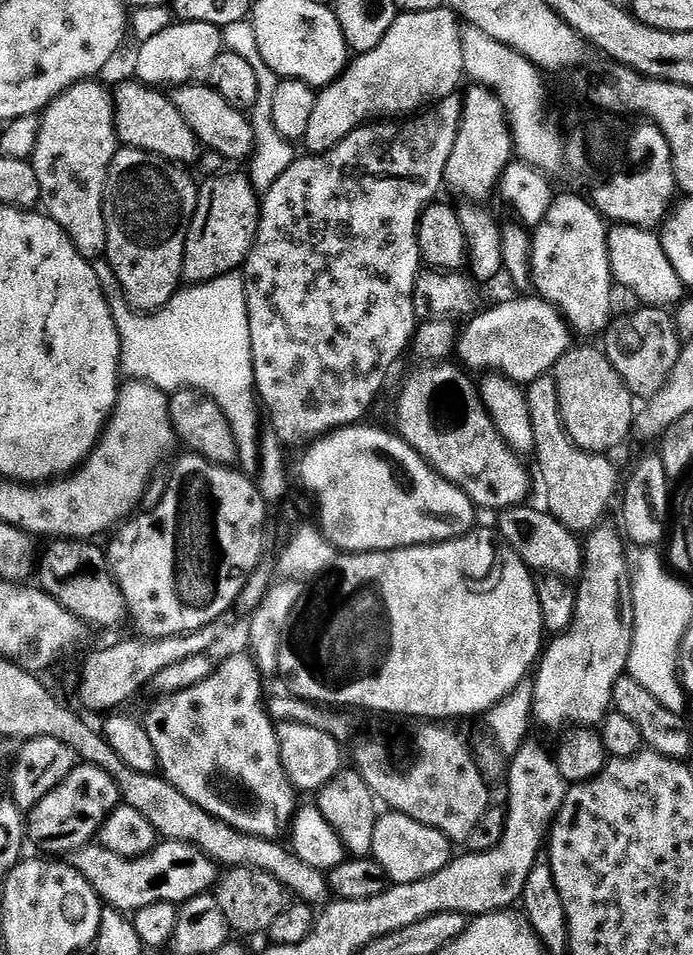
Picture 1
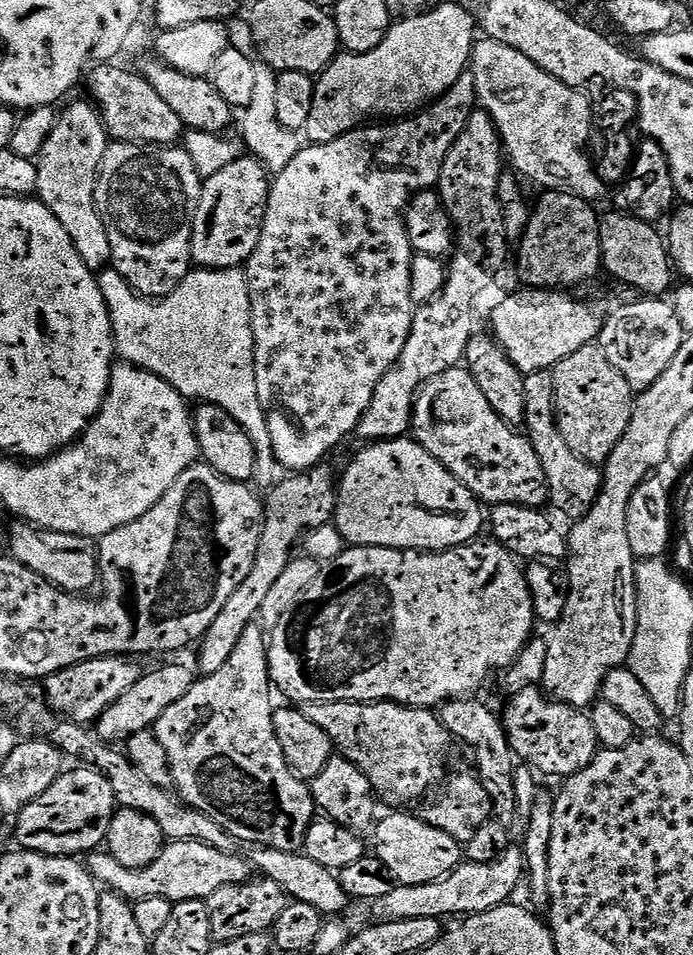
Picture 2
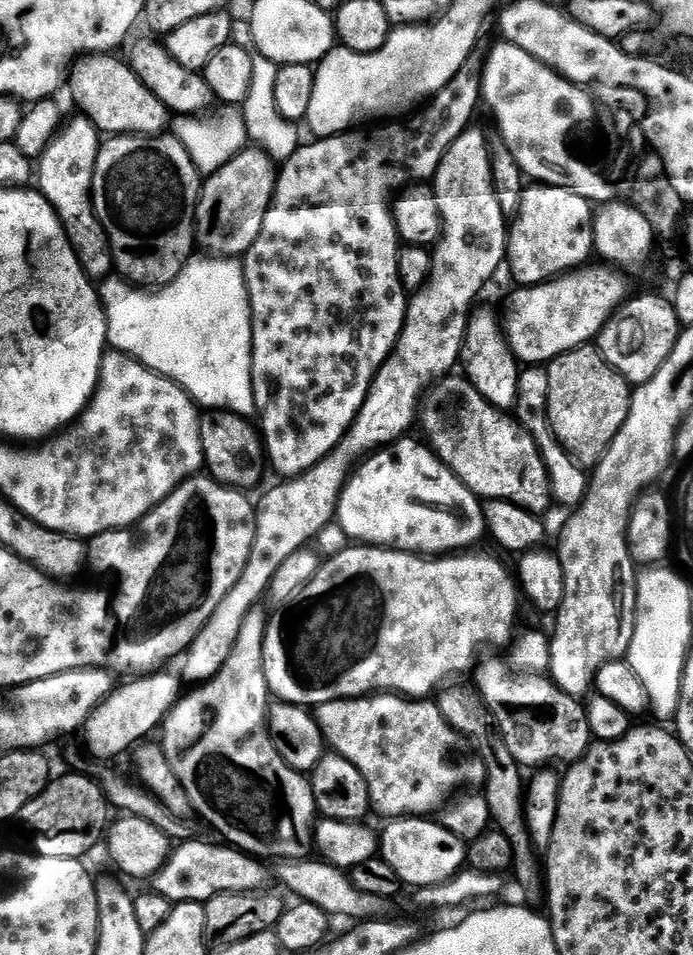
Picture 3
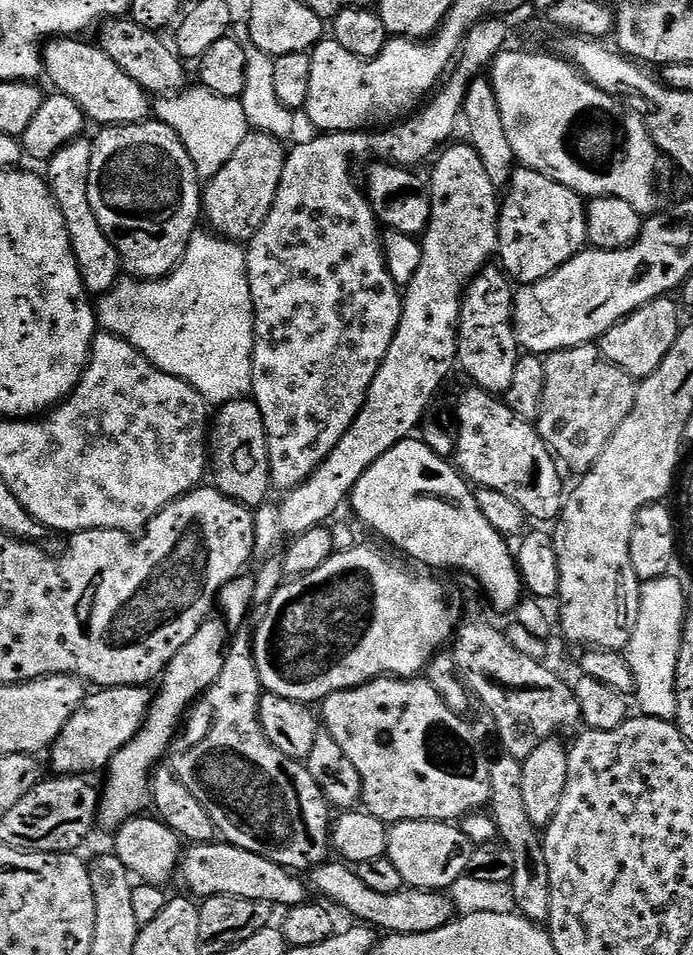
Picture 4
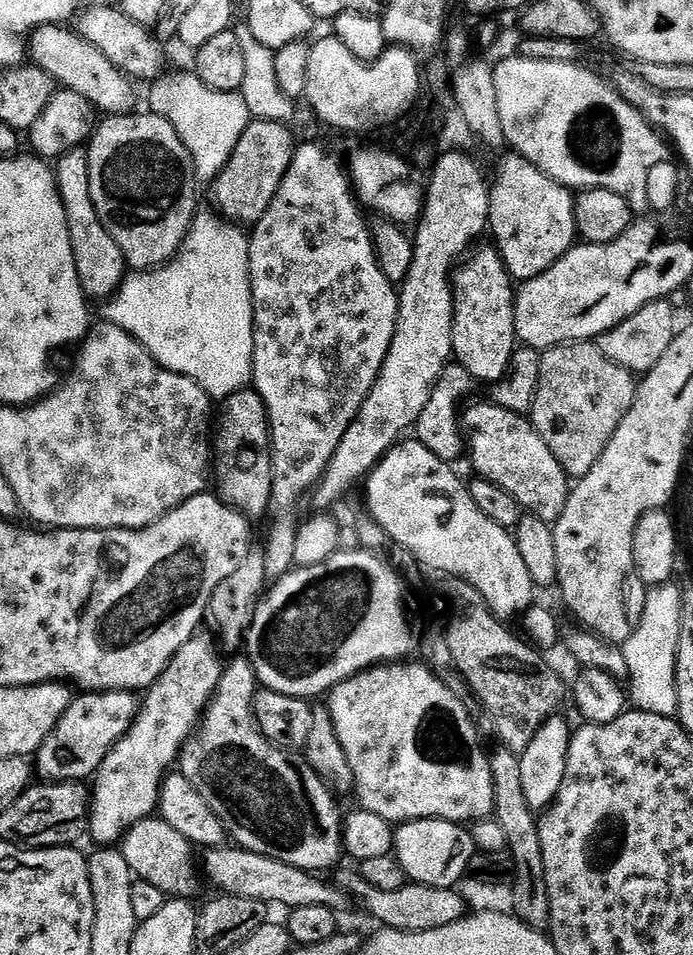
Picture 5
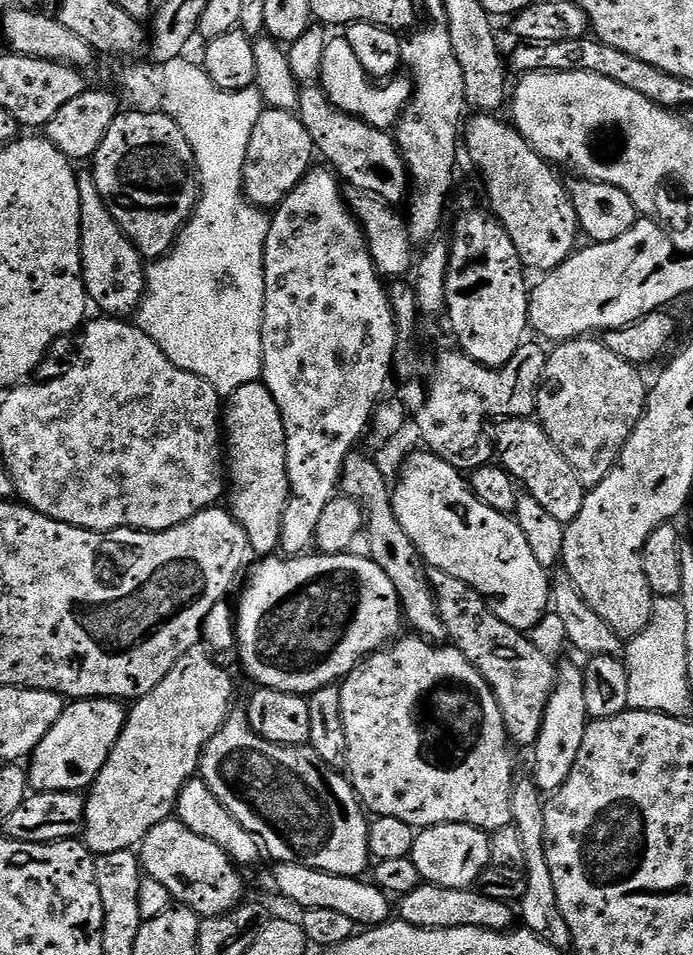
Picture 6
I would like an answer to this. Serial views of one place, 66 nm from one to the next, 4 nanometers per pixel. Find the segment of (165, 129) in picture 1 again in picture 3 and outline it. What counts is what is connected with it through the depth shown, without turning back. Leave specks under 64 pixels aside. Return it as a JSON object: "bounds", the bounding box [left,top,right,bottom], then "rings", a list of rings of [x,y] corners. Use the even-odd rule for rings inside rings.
{"bounds":[66,54,170,136],"rings":[[[93,54],[81,56],[73,63],[70,75],[66,80],[67,91],[72,91],[72,100],[80,107],[79,111],[88,119],[101,134],[112,136],[158,136],[169,127],[170,113],[166,105],[134,74],[134,70],[123,59],[120,60],[116,54]]]}

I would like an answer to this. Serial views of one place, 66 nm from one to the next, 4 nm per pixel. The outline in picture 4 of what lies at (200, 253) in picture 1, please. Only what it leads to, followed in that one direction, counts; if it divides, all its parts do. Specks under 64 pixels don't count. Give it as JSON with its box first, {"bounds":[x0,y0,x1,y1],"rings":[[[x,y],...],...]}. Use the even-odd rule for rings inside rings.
{"bounds":[202,131,286,242],"rings":[[[249,131],[248,137],[234,150],[230,162],[223,164],[215,173],[212,181],[207,181],[206,187],[202,192],[202,212],[213,224],[219,235],[237,242],[247,242],[264,224],[264,219],[270,214],[274,198],[278,194],[278,186],[282,182],[284,173],[284,163],[286,161],[286,148],[283,148],[281,137],[272,136],[270,133],[261,131]]]}

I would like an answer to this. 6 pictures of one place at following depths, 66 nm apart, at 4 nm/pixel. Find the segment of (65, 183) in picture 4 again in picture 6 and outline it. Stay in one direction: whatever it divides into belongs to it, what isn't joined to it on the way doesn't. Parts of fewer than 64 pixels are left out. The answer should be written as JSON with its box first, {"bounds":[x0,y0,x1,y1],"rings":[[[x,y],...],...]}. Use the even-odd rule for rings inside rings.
{"bounds":[79,175,146,318],"rings":[[[91,175],[79,177],[80,182],[80,261],[82,262],[82,278],[84,290],[88,293],[88,299],[96,304],[105,316],[113,318],[128,318],[139,309],[146,291],[146,260],[132,245],[132,239],[118,226],[118,222],[112,216],[108,208],[108,201],[102,195],[95,179]]]}

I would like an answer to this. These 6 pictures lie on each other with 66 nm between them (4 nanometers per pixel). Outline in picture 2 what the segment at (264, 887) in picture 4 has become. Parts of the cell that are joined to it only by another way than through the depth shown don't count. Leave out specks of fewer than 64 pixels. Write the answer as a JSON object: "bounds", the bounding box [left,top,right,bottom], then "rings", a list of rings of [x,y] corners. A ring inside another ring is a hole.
{"bounds":[86,840,254,902],"rings":[[[177,840],[169,843],[163,855],[148,868],[122,866],[107,850],[97,850],[87,857],[86,867],[97,885],[116,892],[129,902],[145,900],[151,896],[165,896],[167,900],[208,900],[225,890],[249,883],[254,869],[240,854],[223,852],[197,840]]]}

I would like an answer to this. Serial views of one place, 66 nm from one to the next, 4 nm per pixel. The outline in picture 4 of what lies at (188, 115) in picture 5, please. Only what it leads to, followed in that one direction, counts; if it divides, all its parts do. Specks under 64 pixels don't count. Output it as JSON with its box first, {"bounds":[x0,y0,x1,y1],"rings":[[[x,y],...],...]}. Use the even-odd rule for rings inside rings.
{"bounds":[154,86,250,170],"rings":[[[203,86],[185,87],[175,94],[164,94],[155,101],[154,116],[160,123],[170,126],[180,136],[190,158],[196,162],[197,169],[218,170],[242,146],[250,131],[246,110],[237,98],[222,98]]]}

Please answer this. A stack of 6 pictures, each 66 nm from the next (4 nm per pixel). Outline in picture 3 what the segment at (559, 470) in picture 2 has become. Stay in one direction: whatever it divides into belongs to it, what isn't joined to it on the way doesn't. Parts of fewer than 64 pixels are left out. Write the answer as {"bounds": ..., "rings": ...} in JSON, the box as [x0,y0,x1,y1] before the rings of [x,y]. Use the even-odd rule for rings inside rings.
{"bounds":[515,366,589,510],"rings":[[[528,366],[520,377],[520,394],[516,397],[515,415],[520,424],[536,440],[544,465],[548,470],[548,480],[552,483],[552,499],[557,505],[565,504],[568,510],[581,504],[588,493],[589,473],[576,463],[576,459],[556,440],[554,430],[550,426],[548,399],[550,398],[550,378],[544,366]]]}

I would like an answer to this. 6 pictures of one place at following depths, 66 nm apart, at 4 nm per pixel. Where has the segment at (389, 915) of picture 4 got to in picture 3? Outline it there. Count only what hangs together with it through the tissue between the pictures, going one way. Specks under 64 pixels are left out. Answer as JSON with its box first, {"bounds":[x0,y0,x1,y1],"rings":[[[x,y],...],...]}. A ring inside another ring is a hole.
{"bounds":[275,858,389,922],"rings":[[[323,858],[285,860],[277,863],[275,867],[275,879],[277,876],[296,895],[297,901],[318,906],[328,916],[333,918],[345,916],[348,922],[359,922],[378,920],[389,915],[389,901],[385,897],[366,894],[362,890],[358,890],[358,886],[354,886],[351,875],[345,869],[335,868]]]}

